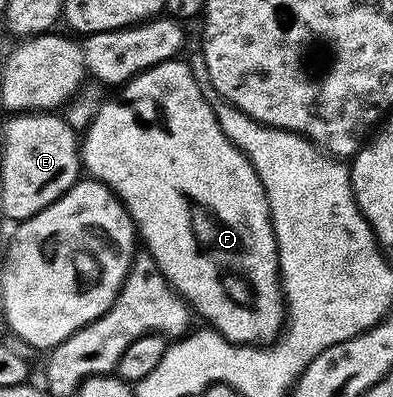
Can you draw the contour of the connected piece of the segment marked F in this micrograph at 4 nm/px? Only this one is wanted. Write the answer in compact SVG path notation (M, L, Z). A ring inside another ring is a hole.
M181 58L169 59L166 63L156 65L147 71L141 71L117 88L118 96L110 99L94 115L90 128L80 139L80 158L85 174L92 179L107 183L118 200L126 207L130 220L134 222L137 238L145 250L154 259L154 264L168 281L168 285L186 300L191 312L198 315L224 338L233 343L247 345L269 345L282 334L286 322L286 301L282 293L282 281L278 269L278 246L274 236L274 226L270 220L268 197L264 193L264 185L256 173L256 169L246 160L246 154L223 133L210 108L210 102L202 91L202 83L190 72L189 62Z

